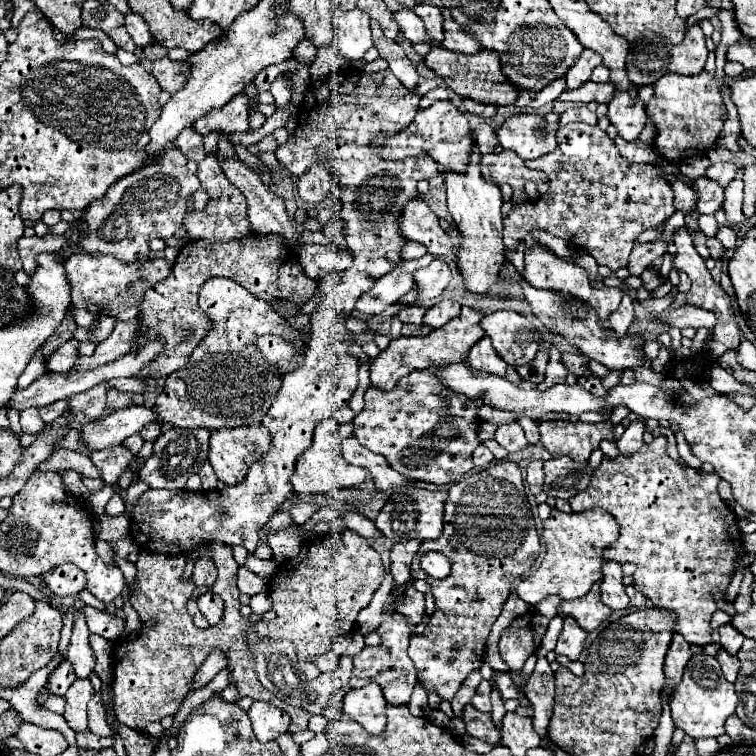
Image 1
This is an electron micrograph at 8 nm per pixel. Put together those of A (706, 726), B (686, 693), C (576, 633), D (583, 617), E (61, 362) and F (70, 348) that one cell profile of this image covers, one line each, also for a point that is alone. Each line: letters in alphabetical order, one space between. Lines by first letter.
A B
C
D
E F

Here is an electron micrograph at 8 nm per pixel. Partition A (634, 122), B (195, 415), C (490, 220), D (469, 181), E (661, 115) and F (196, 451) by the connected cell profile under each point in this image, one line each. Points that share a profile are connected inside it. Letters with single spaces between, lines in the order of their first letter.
A
B
C D
E
F

